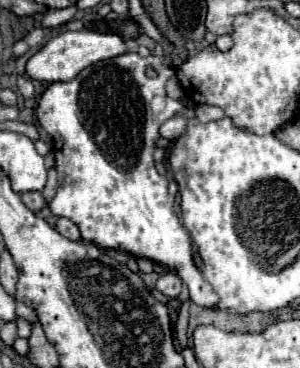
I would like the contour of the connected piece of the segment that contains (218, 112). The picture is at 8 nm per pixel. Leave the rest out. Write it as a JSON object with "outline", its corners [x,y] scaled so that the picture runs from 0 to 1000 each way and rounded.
{"outline":[[[660,285],[653,291],[653,318],[673,329],[673,334],[700,334],[700,329],[727,329],[727,323],[747,323],[747,302],[733,291],[707,291],[707,285]]]}

